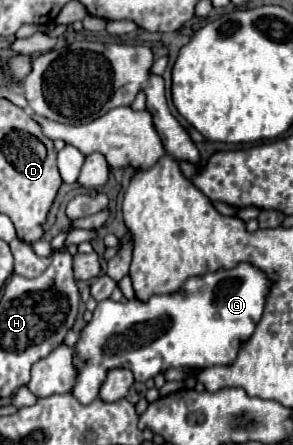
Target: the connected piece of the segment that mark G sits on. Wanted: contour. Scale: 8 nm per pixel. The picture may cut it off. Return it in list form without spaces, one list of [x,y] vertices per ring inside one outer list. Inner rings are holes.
[[[239,263],[233,269],[191,277],[177,293],[153,295],[145,303],[135,297],[127,301],[99,301],[73,347],[77,377],[71,395],[83,405],[91,403],[97,399],[107,371],[115,367],[131,369],[135,381],[145,383],[173,367],[231,365],[239,347],[261,321],[271,285],[273,281],[261,269],[251,263]]]

